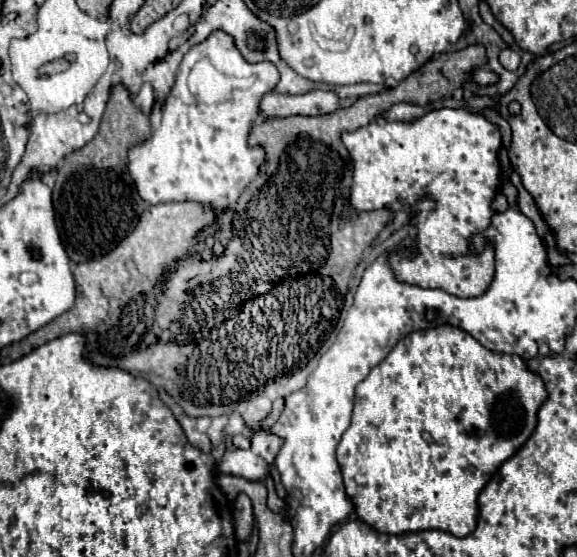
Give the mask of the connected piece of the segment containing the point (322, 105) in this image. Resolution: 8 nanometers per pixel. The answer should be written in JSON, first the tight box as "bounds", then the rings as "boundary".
{"bounds":[260,91,338,119],"boundary":[[[270,91],[260,103],[260,115],[266,119],[292,115],[324,115],[338,109],[338,95],[334,91],[310,91],[306,95],[282,95]]]}

